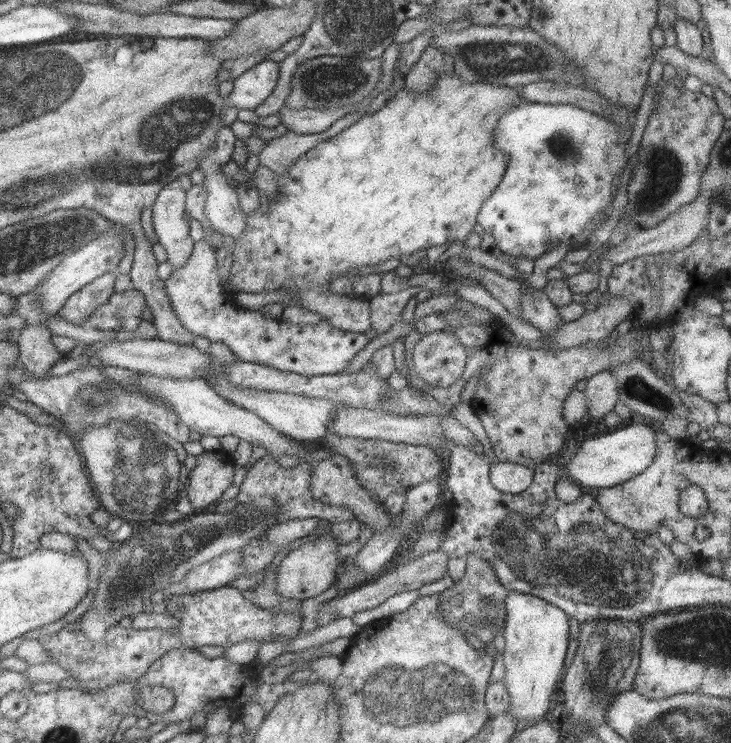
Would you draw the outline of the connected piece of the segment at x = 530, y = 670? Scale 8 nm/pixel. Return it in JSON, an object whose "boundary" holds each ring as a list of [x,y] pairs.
{"boundary":[[[510,591],[505,596],[504,606],[505,613],[505,627],[503,636],[505,638],[506,646],[504,649],[504,666],[506,667],[503,681],[506,684],[508,694],[510,694],[510,710],[508,713],[516,716],[516,724],[518,722],[542,722],[544,718],[549,717],[547,712],[549,710],[552,694],[561,688],[560,672],[564,670],[567,650],[569,646],[569,618],[561,608],[555,604],[534,596],[518,591]]]}

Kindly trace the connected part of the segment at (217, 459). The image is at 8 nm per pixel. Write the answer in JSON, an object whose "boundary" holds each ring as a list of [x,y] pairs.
{"boundary":[[[220,450],[205,451],[197,456],[196,466],[190,471],[187,497],[196,512],[220,501],[232,485],[235,474],[232,454]]]}

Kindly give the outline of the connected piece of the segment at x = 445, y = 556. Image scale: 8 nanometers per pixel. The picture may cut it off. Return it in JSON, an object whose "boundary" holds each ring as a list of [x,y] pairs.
{"boundary":[[[442,549],[427,552],[417,558],[412,557],[407,563],[399,564],[394,571],[387,572],[377,581],[366,582],[352,590],[348,590],[347,594],[342,597],[339,598],[336,596],[320,605],[325,606],[325,608],[331,608],[335,612],[335,616],[339,616],[340,618],[353,617],[356,612],[376,608],[394,594],[407,590],[420,590],[426,583],[436,582],[444,578],[448,574],[446,565],[450,557],[448,552]]]}

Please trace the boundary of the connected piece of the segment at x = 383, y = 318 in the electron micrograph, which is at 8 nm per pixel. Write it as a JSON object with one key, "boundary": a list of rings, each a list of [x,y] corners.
{"boundary":[[[414,286],[396,293],[382,293],[367,300],[371,307],[371,328],[378,334],[384,334],[402,318],[402,312],[411,297],[415,297],[420,288]]]}

